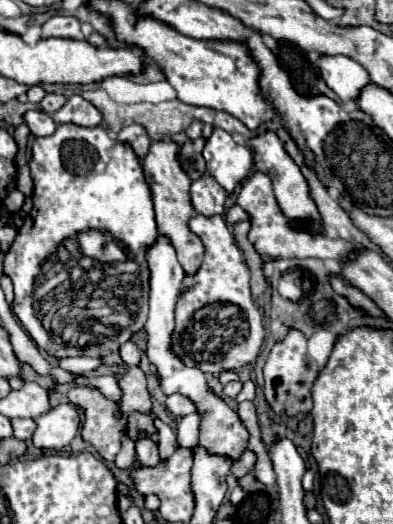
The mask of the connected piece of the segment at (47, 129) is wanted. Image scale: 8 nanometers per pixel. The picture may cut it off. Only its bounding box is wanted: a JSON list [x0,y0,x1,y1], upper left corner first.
[24,110,56,136]

